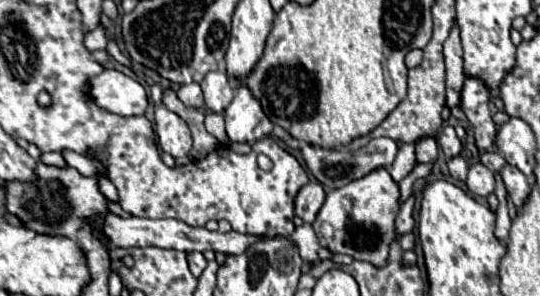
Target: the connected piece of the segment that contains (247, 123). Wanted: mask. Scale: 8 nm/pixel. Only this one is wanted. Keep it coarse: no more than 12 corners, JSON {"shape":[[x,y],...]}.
{"shape":[[243,84],[225,110],[231,142],[253,144],[273,122]]}

